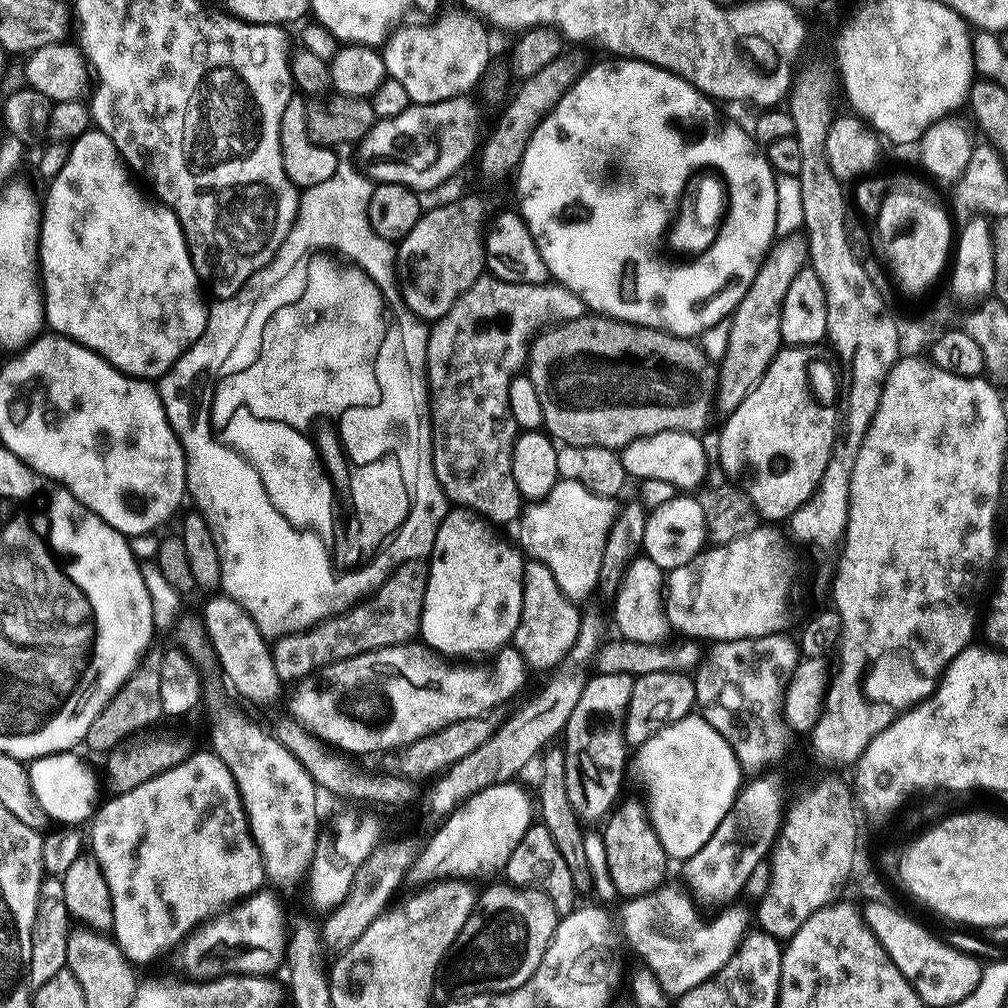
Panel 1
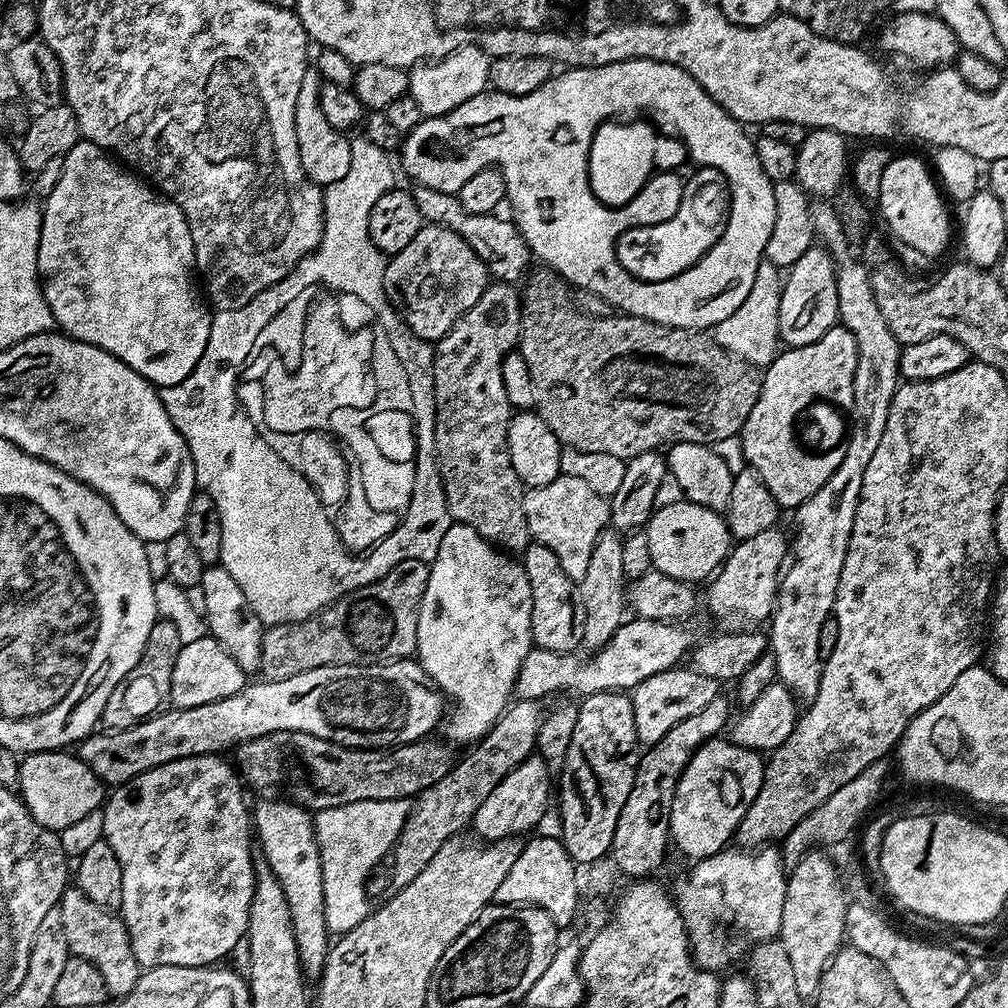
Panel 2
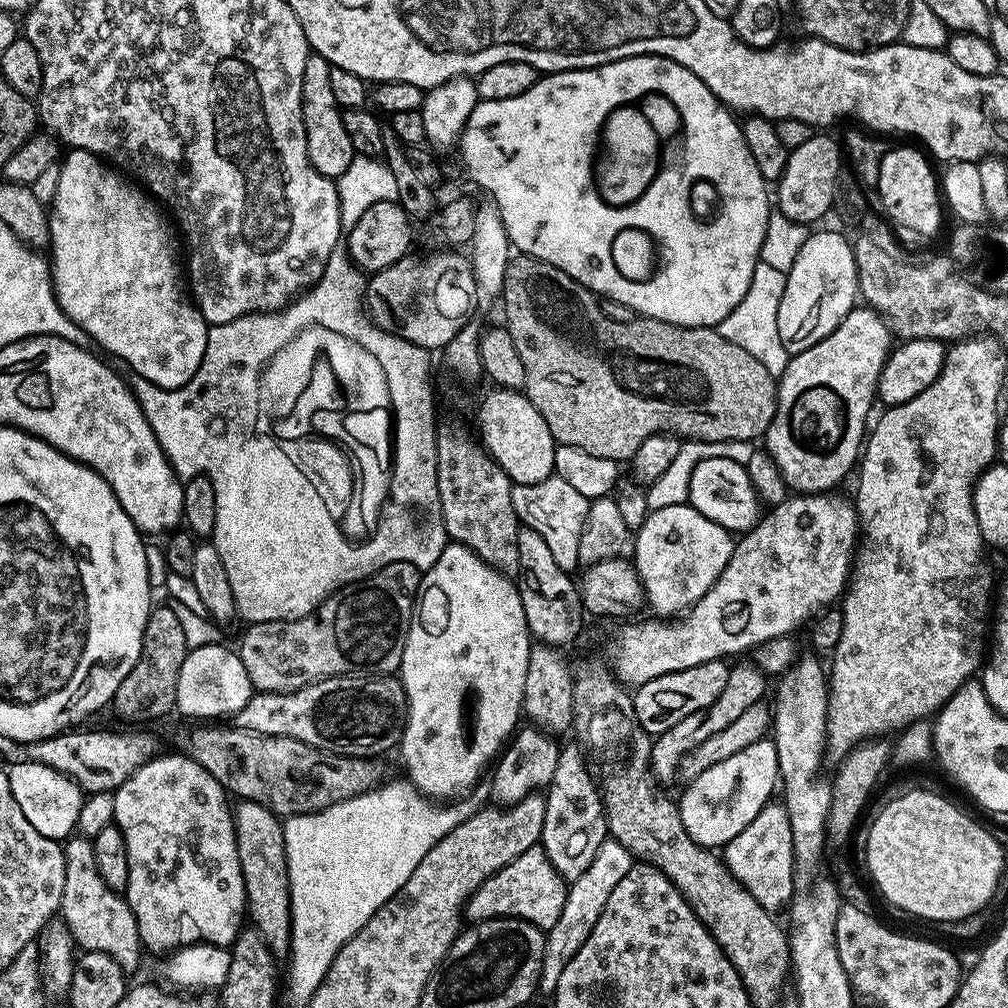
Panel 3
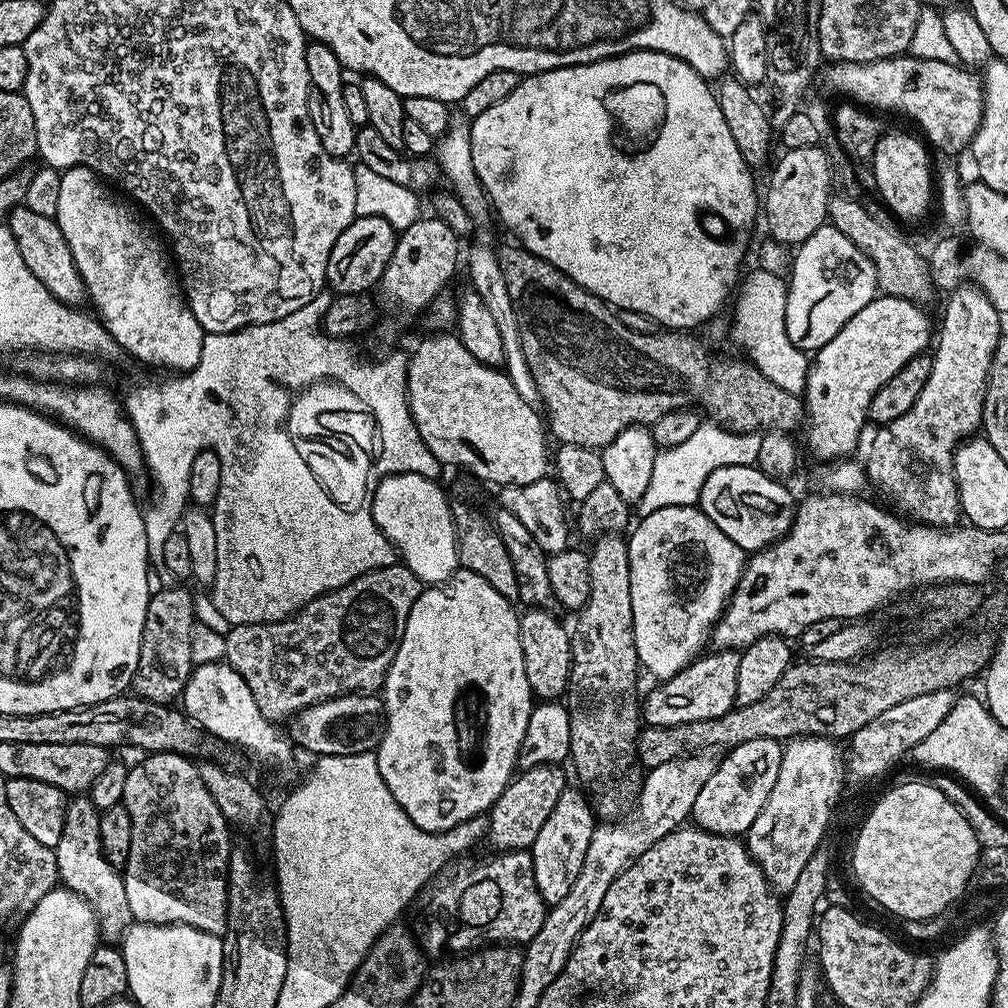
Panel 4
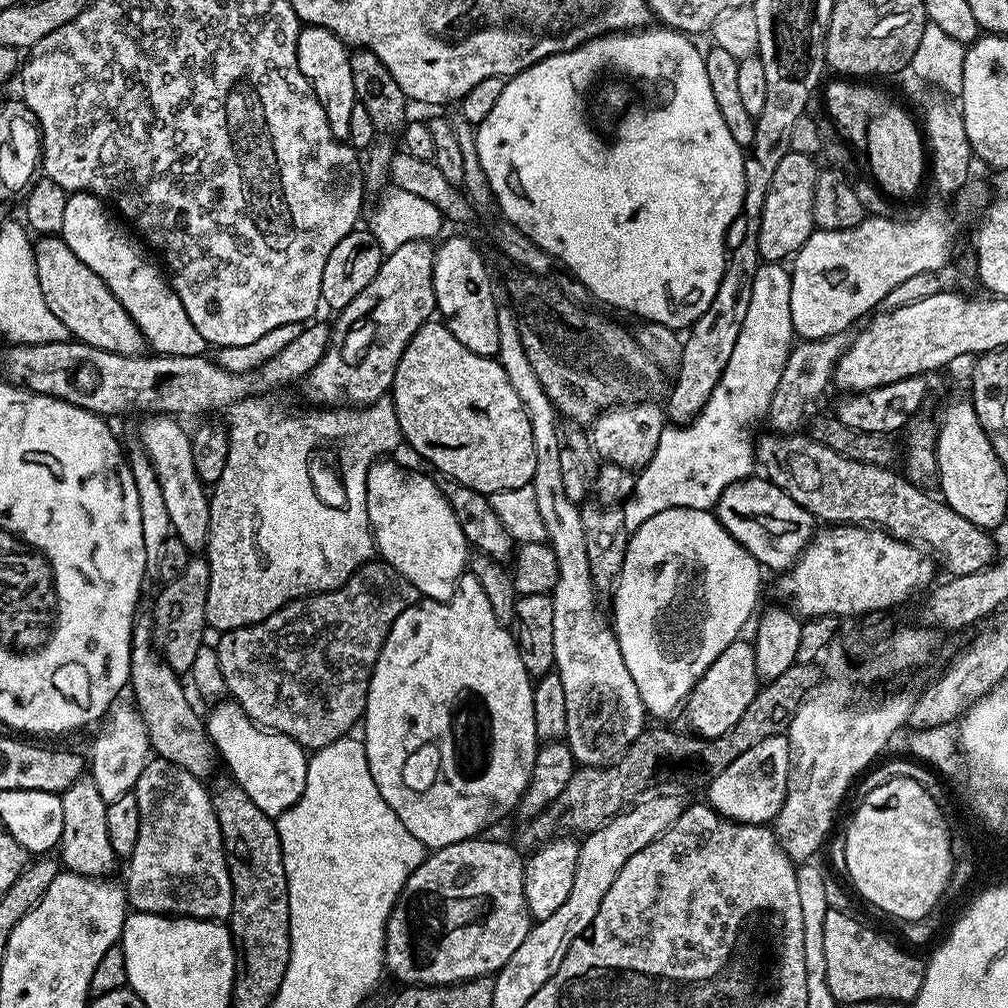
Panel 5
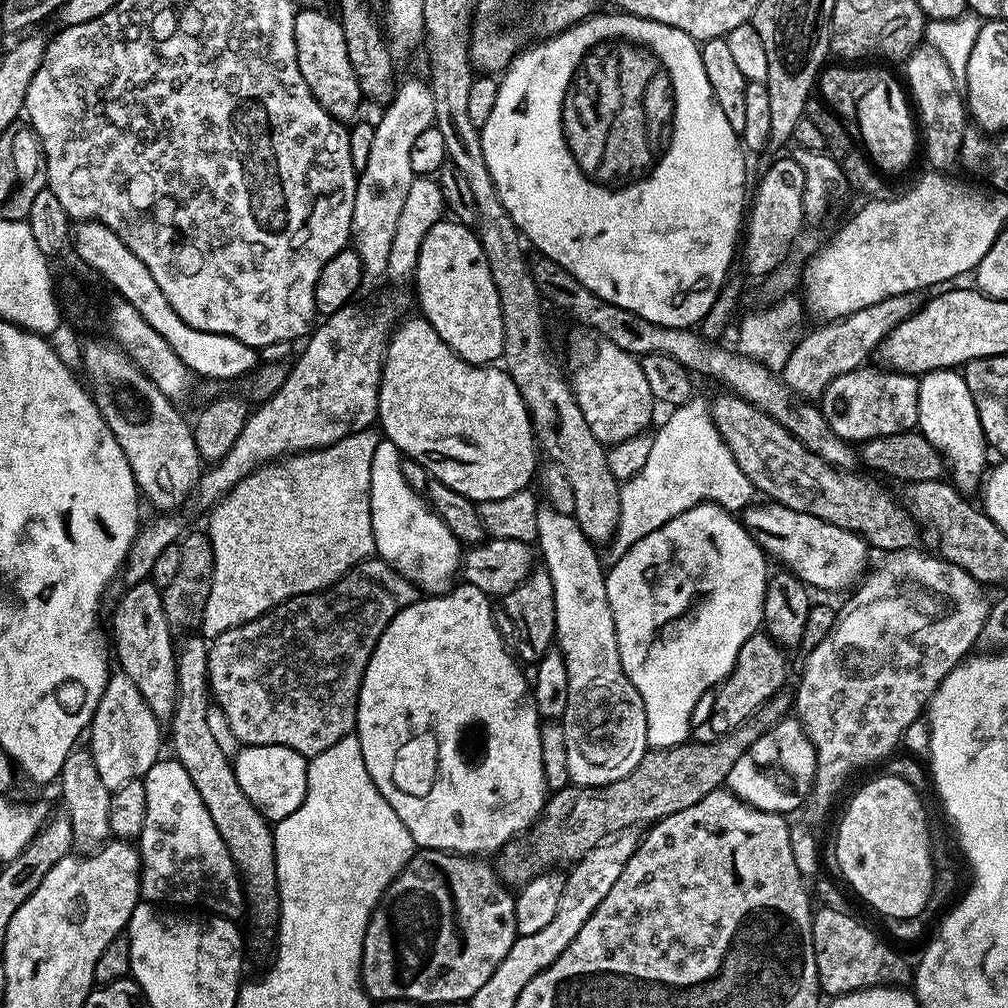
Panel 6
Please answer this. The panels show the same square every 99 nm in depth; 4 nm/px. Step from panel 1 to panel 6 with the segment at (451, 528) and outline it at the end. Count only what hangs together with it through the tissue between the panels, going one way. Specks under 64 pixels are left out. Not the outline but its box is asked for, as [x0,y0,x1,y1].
[354,583,550,857]

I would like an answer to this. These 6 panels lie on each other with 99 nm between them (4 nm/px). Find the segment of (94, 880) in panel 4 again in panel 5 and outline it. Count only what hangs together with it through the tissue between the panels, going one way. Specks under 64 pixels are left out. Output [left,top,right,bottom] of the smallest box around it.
[58,778,118,878]

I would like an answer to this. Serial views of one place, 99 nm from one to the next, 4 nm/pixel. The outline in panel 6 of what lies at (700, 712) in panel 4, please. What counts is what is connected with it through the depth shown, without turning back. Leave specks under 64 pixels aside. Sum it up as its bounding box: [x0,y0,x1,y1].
[695,630,788,744]

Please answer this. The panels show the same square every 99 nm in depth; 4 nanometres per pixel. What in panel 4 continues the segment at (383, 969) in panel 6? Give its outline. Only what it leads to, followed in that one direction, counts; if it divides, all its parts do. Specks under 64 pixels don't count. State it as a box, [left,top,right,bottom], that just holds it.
[418,850,546,954]

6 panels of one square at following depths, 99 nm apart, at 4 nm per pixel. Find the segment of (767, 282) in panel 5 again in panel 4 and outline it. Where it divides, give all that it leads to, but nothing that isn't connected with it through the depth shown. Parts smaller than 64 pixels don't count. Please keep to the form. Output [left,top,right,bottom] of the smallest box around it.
[638,422,760,517]

